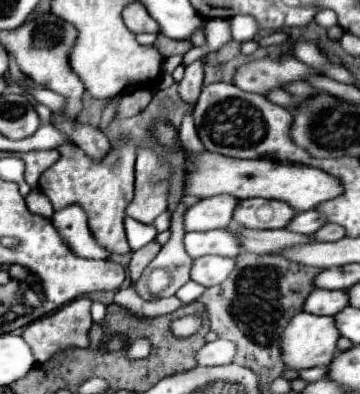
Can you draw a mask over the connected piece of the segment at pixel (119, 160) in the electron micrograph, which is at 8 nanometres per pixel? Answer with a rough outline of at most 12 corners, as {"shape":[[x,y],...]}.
{"shape":[[121,140],[101,162],[77,146],[43,172],[55,210],[77,204],[111,254],[129,254],[123,218],[135,148]]}

